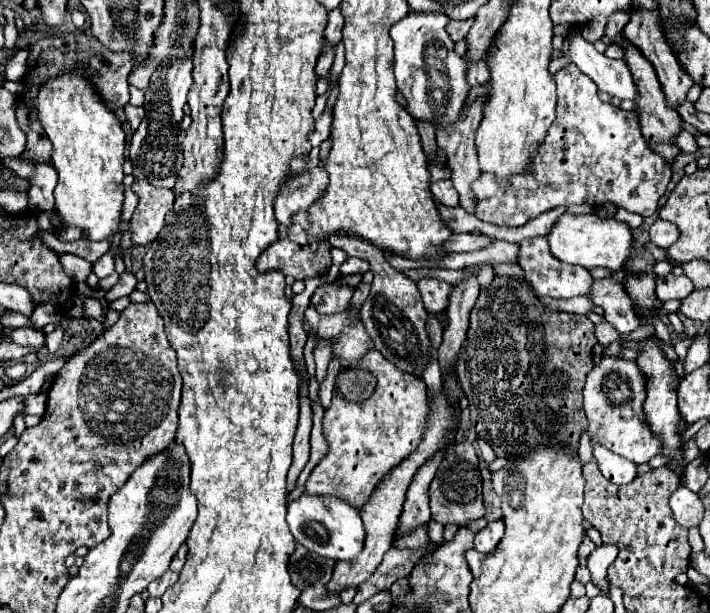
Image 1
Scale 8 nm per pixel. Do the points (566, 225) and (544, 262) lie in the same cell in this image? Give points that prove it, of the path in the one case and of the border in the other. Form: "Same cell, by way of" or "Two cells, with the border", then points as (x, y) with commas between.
Two cells, with the border (546, 237), (549, 243), (549, 250), (557, 260), (560, 260), (562, 263), (579, 265), (589, 270)

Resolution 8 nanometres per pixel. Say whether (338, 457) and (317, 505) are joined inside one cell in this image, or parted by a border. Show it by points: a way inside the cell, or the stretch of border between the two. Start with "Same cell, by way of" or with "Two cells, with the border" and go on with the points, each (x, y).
Two cells, with the border (304, 493), (317, 496), (336, 496), (351, 504), (353, 508), (360, 510)

